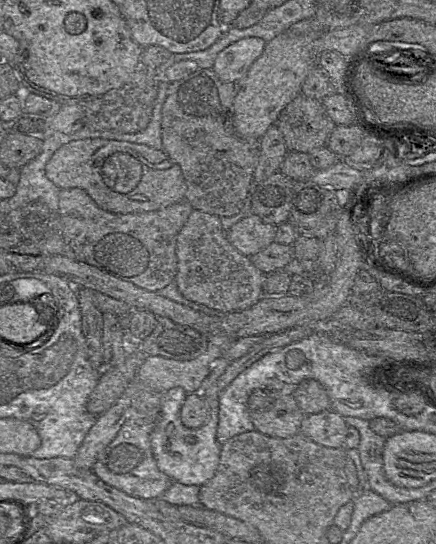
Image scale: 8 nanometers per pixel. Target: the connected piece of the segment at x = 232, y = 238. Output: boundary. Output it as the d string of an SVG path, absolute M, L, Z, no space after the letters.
M252 214L233 225L232 228L227 232L227 239L230 244L242 255L251 257L263 251L274 242L276 231L277 226L265 223L260 217Z

